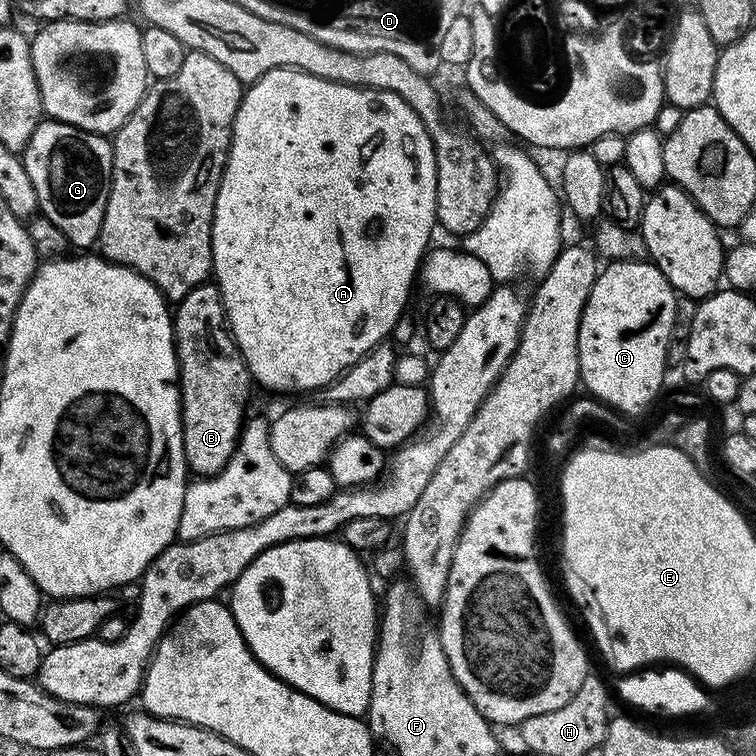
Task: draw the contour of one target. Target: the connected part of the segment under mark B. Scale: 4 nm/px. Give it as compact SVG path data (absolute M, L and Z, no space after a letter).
M215 283L200 284L186 298L175 305L172 330L176 338L176 363L180 369L180 421L182 422L182 442L184 457L189 469L197 477L210 477L220 473L236 450L241 428L246 421L244 407L248 404L248 384L250 377L240 349L230 335L228 315L220 300L220 290Z

